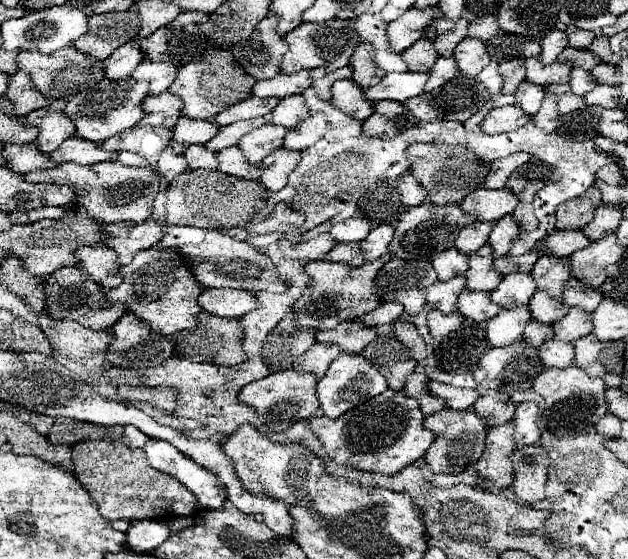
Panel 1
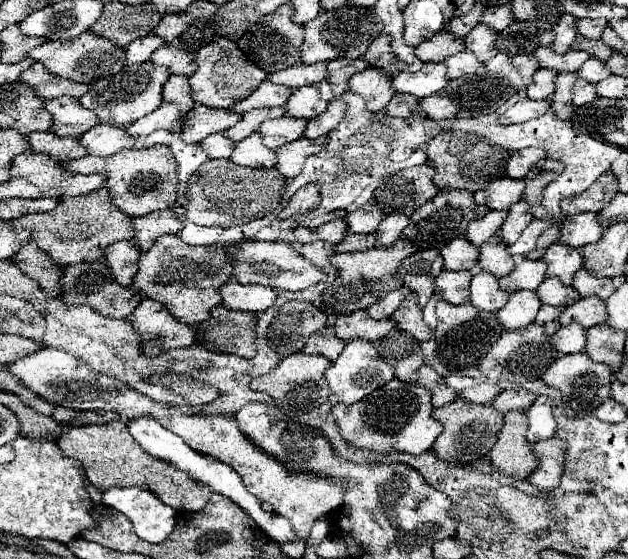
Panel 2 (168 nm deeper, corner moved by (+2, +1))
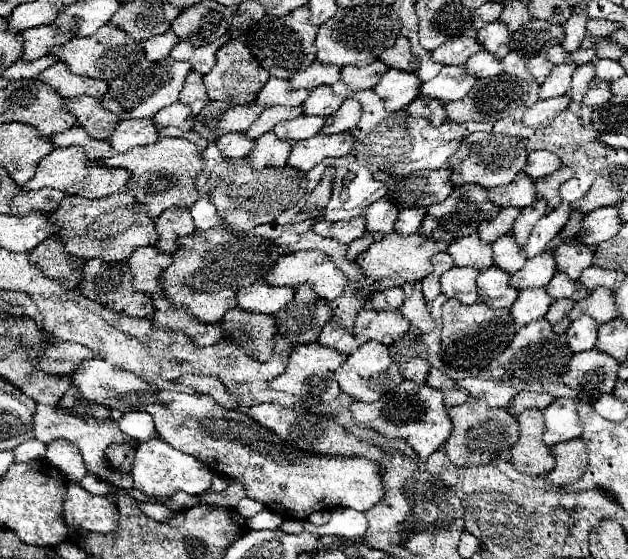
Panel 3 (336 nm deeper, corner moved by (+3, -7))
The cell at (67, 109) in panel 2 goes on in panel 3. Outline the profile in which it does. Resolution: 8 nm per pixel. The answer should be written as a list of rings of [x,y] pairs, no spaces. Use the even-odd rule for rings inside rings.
[[[74,97],[66,101],[66,111],[76,119],[76,125],[86,129],[94,139],[108,139],[108,133],[120,123],[116,115],[100,107],[100,99],[94,97]]]

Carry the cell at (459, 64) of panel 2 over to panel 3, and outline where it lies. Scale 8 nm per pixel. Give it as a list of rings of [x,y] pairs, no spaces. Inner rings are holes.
[[[478,51],[476,55],[472,55],[466,65],[464,65],[466,73],[480,79],[480,77],[494,77],[494,75],[500,75],[502,73],[502,65],[496,57],[492,57],[490,53],[486,51]]]

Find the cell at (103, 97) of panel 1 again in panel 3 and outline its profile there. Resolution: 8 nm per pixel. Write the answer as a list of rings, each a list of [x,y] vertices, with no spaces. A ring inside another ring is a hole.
[[[162,59],[158,63],[150,61],[140,61],[128,71],[124,77],[116,77],[114,81],[108,83],[108,93],[102,97],[100,105],[114,115],[124,119],[148,119],[156,115],[160,109],[172,105],[178,101],[180,89],[186,81],[186,75],[190,73],[190,65],[186,61],[172,61],[172,59]]]

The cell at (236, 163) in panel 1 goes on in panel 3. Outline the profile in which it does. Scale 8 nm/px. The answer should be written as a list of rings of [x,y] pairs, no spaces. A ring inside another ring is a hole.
[[[272,131],[264,133],[256,139],[256,145],[252,147],[248,161],[254,169],[266,169],[266,167],[284,167],[288,153],[292,149],[292,141],[280,141]]]

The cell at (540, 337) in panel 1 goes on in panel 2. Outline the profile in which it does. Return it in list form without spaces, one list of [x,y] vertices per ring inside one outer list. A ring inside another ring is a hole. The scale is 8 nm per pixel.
[[[541,305],[539,313],[537,313],[535,323],[539,323],[539,325],[547,325],[547,323],[555,321],[555,319],[561,315],[561,311],[563,311],[561,307],[553,307],[553,305]]]

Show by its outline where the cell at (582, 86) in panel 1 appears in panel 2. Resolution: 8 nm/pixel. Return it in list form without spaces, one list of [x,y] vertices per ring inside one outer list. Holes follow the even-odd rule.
[[[589,57],[583,67],[579,69],[579,77],[589,83],[599,83],[611,75],[611,69],[605,67],[603,61],[597,61],[597,57]]]

